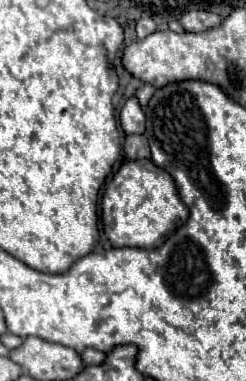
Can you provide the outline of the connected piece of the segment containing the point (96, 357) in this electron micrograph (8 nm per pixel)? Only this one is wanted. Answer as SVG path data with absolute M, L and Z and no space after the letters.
M84 349L84 351L80 353L80 357L82 357L82 361L84 361L86 365L100 365L106 355L104 355L102 351L98 351L98 349Z

